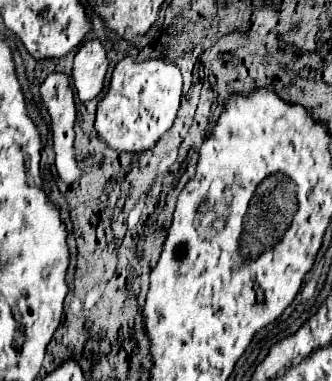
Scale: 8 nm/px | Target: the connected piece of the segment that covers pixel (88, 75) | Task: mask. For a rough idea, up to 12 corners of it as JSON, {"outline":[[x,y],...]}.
{"outline":[[82,44],[72,80],[82,104],[100,96],[106,52]]}

